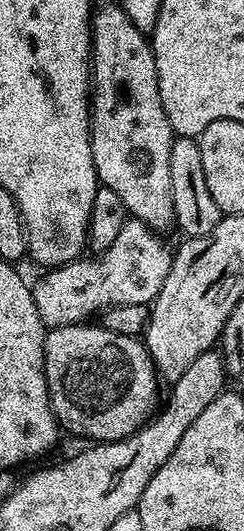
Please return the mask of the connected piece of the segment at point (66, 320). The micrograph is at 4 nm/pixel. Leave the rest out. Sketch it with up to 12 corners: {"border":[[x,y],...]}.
{"border":[[129,217],[89,262],[31,283],[46,328],[79,326],[109,306],[148,306],[173,247]]}

